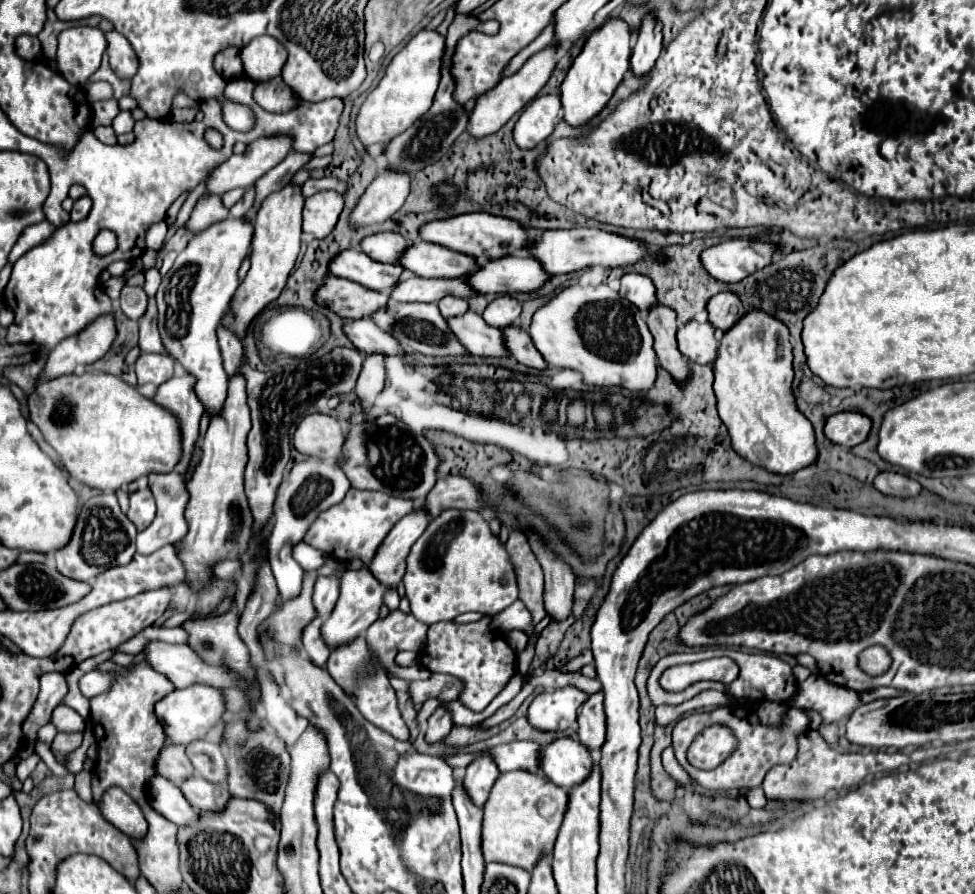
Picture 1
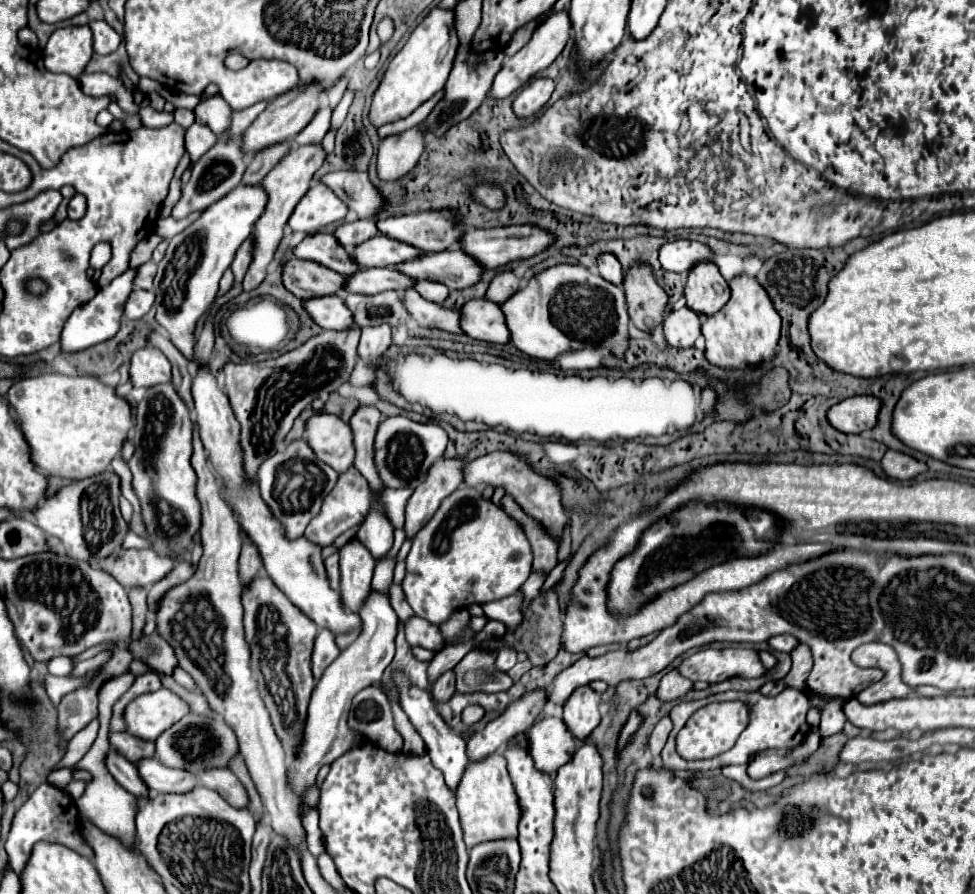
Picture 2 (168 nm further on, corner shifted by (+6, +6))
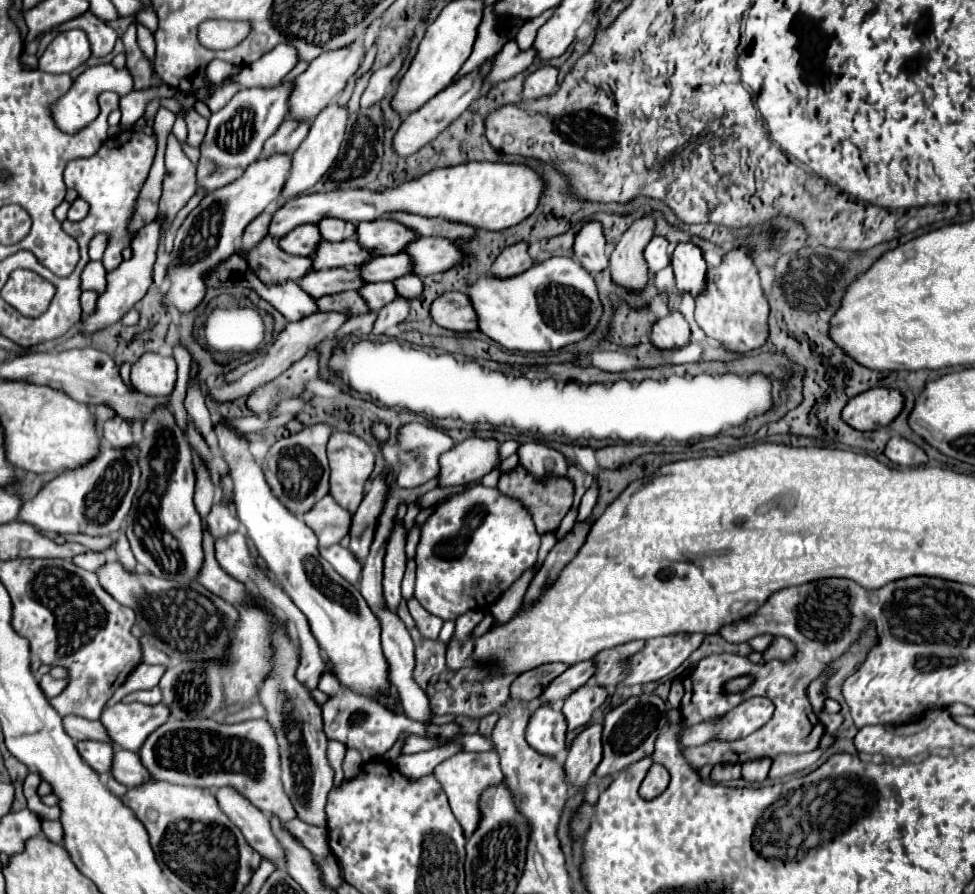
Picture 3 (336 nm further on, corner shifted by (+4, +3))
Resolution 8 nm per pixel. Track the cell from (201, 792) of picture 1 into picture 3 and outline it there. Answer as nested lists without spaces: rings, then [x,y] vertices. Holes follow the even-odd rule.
[[[122,748],[114,750],[112,776],[128,788],[136,788],[138,784],[146,784],[146,780],[152,780],[148,776],[148,770],[144,770],[144,766],[140,764],[140,754]]]

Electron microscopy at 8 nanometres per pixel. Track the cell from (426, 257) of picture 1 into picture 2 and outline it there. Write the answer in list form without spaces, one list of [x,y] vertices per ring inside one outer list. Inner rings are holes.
[[[370,237],[362,245],[358,245],[350,253],[352,261],[364,269],[368,267],[390,267],[396,265],[396,261],[410,261],[410,257],[418,257],[418,249],[410,249],[410,245],[402,245],[400,241],[390,241],[390,237]]]

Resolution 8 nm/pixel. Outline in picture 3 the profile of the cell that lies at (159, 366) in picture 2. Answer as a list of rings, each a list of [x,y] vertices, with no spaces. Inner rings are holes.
[[[146,352],[132,366],[132,384],[146,396],[168,396],[176,384],[176,362],[172,356]]]

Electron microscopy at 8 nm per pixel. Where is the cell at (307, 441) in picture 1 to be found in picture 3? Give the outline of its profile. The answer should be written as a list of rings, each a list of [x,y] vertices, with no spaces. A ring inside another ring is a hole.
[[[334,432],[328,440],[328,462],[330,462],[330,494],[336,498],[336,502],[350,512],[356,512],[358,504],[362,502],[366,480],[374,468],[374,450],[356,434],[350,432]]]

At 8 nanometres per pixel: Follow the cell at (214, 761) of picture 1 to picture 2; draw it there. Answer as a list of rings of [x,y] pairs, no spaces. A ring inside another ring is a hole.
[[[210,769],[202,771],[200,783],[218,795],[222,795],[234,809],[248,809],[250,799],[244,789],[244,785],[238,781],[238,777],[230,769]]]

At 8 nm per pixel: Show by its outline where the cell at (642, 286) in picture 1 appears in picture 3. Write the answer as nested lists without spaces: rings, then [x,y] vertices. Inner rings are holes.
[[[588,222],[578,232],[574,242],[574,254],[580,258],[582,266],[590,274],[598,274],[608,268],[608,256],[606,256],[606,240],[602,234],[600,222]]]

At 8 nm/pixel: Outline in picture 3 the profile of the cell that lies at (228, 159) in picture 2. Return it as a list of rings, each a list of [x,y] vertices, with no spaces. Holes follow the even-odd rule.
[[[292,82],[274,88],[244,88],[234,94],[234,98],[208,120],[208,130],[200,146],[200,160],[196,170],[196,186],[206,194],[238,180],[248,168],[248,164],[260,158],[264,142],[276,132],[280,122],[288,112],[288,94]]]

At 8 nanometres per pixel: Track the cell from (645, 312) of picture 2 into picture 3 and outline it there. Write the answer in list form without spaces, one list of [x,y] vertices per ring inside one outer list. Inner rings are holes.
[[[646,214],[626,230],[626,234],[620,238],[610,254],[612,282],[632,294],[642,292],[648,284],[650,270],[644,260],[644,244],[648,244],[650,236],[654,236],[652,228],[654,216]]]

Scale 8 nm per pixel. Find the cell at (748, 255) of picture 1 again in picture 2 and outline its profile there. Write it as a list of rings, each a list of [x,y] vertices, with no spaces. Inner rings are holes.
[[[676,239],[660,245],[658,255],[660,255],[658,259],[662,269],[674,273],[686,273],[686,269],[690,269],[694,261],[712,261],[710,249],[706,245],[696,241],[684,241],[684,239]]]

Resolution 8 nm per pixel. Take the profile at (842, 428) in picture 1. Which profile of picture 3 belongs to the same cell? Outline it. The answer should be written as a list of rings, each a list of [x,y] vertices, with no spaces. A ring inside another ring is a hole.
[[[872,388],[854,396],[842,412],[842,420],[856,430],[870,432],[888,426],[902,410],[902,394],[890,388]]]

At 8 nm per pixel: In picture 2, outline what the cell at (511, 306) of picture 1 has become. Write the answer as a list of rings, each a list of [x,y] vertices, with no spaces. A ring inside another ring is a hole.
[[[502,271],[490,281],[486,299],[494,301],[494,303],[502,303],[506,297],[516,293],[518,287],[520,287],[520,279],[514,275],[514,271]]]

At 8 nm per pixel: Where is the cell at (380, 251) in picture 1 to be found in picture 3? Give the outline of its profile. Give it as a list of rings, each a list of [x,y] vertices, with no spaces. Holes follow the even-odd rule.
[[[324,218],[318,224],[318,228],[320,228],[320,234],[324,236],[324,240],[328,240],[328,242],[356,238],[356,224],[344,222],[344,220],[338,220],[338,218]]]

